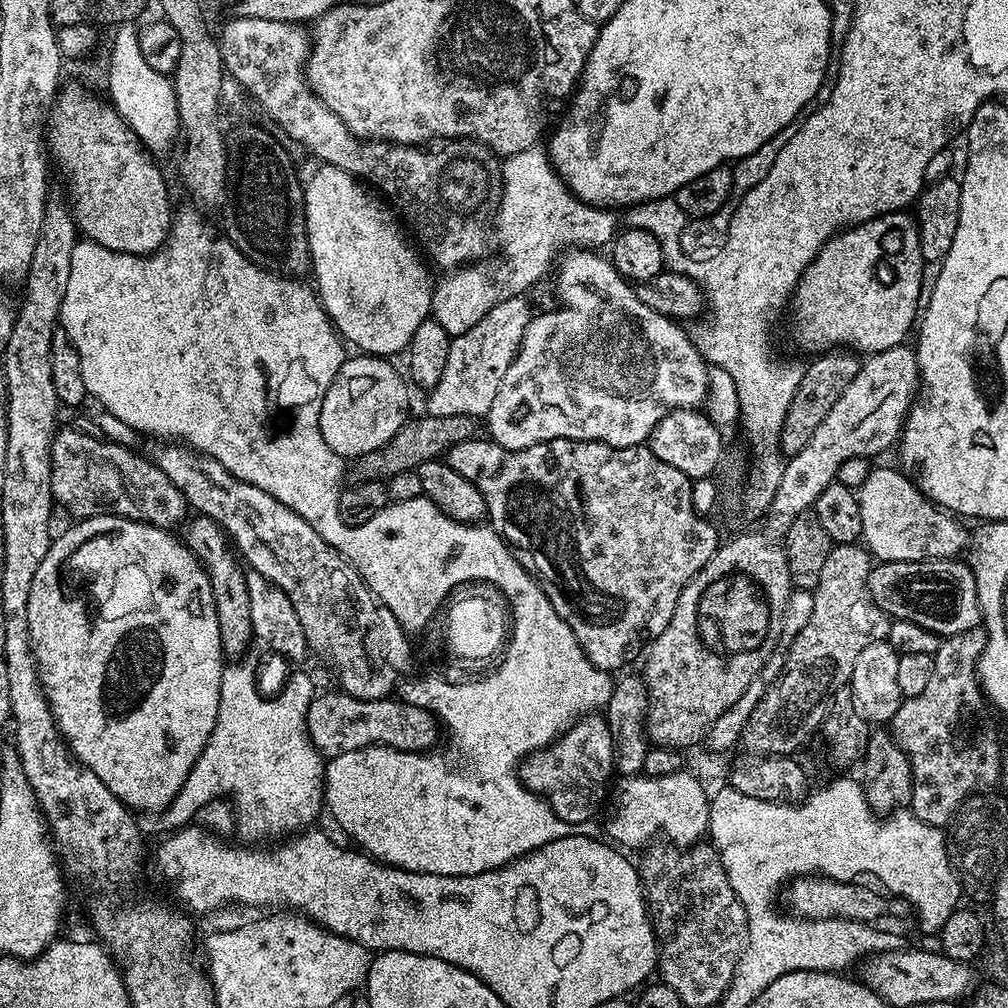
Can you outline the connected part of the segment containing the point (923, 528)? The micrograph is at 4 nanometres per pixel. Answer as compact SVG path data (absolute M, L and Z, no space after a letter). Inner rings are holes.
M873 467L860 483L858 506L863 547L880 562L951 560L959 557L960 551L968 544L968 532L960 525L963 523L955 515L933 504L899 467L896 468Z

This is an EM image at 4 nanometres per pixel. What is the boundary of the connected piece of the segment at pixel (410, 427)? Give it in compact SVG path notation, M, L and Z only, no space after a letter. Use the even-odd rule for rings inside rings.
M413 415L405 419L403 426L378 450L370 450L370 454L362 454L355 457L353 466L350 468L350 476L353 481L357 480L382 480L387 482L394 478L394 474L411 472L427 460L439 460L454 447L458 442L466 442L477 435L477 421L470 416L421 416Z

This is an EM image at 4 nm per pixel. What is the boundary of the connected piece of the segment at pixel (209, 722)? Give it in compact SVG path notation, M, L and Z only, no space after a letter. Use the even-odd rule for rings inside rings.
M90 516L81 519L79 522L73 523L67 530L66 534L55 537L52 541L52 545L48 548L46 558L42 558L42 566L38 566L38 574L34 574L34 586L30 586L30 602L26 602L26 618L30 622L30 630L32 631L32 640L38 640L38 642L32 642L32 644L38 644L38 650L36 653L36 668L40 671L40 683L44 685L44 697L50 702L52 707L52 713L56 719L57 726L60 727L60 734L64 737L64 743L67 744L70 751L72 751L73 757L79 760L80 763L84 764L94 774L98 774L98 778L102 778L102 782L110 790L110 794L114 794L118 797L123 804L128 805L129 809L135 810L137 813L140 812L152 812L151 814L159 813L161 810L167 808L168 804L178 794L178 790L182 790L182 786L186 782L186 778L190 774L190 770L194 766L194 762L198 762L198 758L202 754L202 750L206 746L206 742L210 738L210 734L214 730L214 722L218 718L218 702L220 701L220 687L222 686L222 674L226 667L226 657L223 652L220 651L220 639L218 638L218 614L214 610L214 598L212 597L212 587L210 586L210 578L208 573L204 571L204 565L201 564L200 560L188 549L186 543L182 542L181 537L175 531L167 528L159 528L158 526L150 526L146 522L138 522L137 520L131 520L130 518L122 518L121 516ZM106 588L106 592L110 592L110 588L114 588L114 596L110 594L102 594ZM118 588L124 588L128 592L122 592ZM82 604L94 604L96 606L96 620L108 620L108 622L116 622L116 618L120 616L126 616L126 614L134 614L136 612L136 638L132 636L128 642L136 642L134 644L134 654L114 654L116 648L120 646L100 646L96 644L96 628L88 628L86 624L86 618L84 618L84 610L80 608Z

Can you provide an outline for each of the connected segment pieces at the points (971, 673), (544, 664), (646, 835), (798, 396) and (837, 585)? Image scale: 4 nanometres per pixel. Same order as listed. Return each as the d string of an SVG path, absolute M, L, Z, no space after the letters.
M982 626L943 637L932 657L934 674L926 690L917 696L901 699L898 714L894 714L890 721L892 736L908 755L912 767L910 811L922 822L935 828L943 829L951 825L956 811L969 796L995 789L992 787L1000 780L1000 732L996 729L993 709L984 695L984 689L980 687L980 677L976 675L976 662L984 653L987 641L988 635Z
M192 208L186 209L185 212L175 213L167 240L158 251L151 252L149 256L111 252L105 248L97 248L88 242L77 243L70 258L70 282L66 286L66 294L62 294L58 324L78 350L78 358L82 362L82 382L86 382L89 397L101 409L108 411L115 418L120 418L126 426L136 429L140 434L149 432L152 436L168 436L164 438L183 442L187 447L203 455L214 457L227 472L234 474L234 478L250 482L258 486L258 490L266 490L275 500L282 502L290 510L294 510L294 514L306 518L306 522L310 522L310 526L314 526L314 530L318 530L318 534L322 534L322 538L326 538L328 544L333 544L339 552L344 553L344 557L360 571L360 576L368 584L368 589L386 606L390 606L394 618L398 618L398 622L409 633L416 634L425 629L428 621L436 615L437 609L453 593L453 590L469 582L485 582L505 592L515 611L514 654L509 656L507 663L504 663L504 668L489 671L480 676L481 680L472 680L469 684L447 684L449 682L447 679L425 675L424 680L412 680L408 685L407 683L403 685L403 688L405 687L402 693L404 703L413 704L431 712L446 729L449 752L440 753L436 752L437 750L429 750L421 754L373 744L371 748L359 748L341 756L331 757L327 761L329 810L336 815L341 830L346 835L353 836L361 844L357 845L367 855L379 858L383 863L391 864L394 868L402 868L406 872L429 872L443 876L473 876L489 872L512 860L517 860L518 857L528 852L538 850L550 842L573 835L573 825L562 822L562 818L554 814L554 810L544 797L539 796L537 792L531 792L524 785L518 775L518 769L529 752L548 747L557 736L562 735L567 728L571 728L581 716L603 709L612 693L613 677L592 665L588 655L581 650L578 638L574 638L570 626L566 626L564 619L554 610L550 598L546 598L546 594L536 580L520 565L515 551L499 536L495 528L491 526L483 528L484 524L480 522L455 521L454 518L447 517L425 495L419 496L414 502L416 529L413 532L387 532L386 529L379 528L379 523L376 522L371 524L342 522L338 502L340 493L346 484L346 460L345 457L334 454L330 446L326 446L326 438L322 438L320 429L320 411L322 410L322 398L330 382L334 382L334 374L338 374L338 370L346 359L345 341L338 335L336 325L328 317L328 311L321 304L319 295L309 285L308 289L303 279L268 272L265 268L260 268L246 259L238 249L231 246L225 249L224 253L212 250L208 228L204 225L203 218Z
M688 770L662 776L637 774L619 777L604 810L608 838L621 847L639 849L662 833L673 845L688 848L701 841L707 833L710 804L711 799L706 796L702 785Z
M833 350L830 352L819 353L809 364L806 364L802 374L802 382L798 382L798 390L794 390L794 398L790 402L790 410L786 410L786 422L782 422L780 431L779 451L785 457L791 458L796 456L814 438L814 430L822 426L822 418L830 414L834 402L842 398L842 393L846 386L858 374L862 363L861 357L851 350Z
M859 543L837 544L832 547L826 563L822 566L822 574L818 574L818 586L812 592L814 612L810 614L810 622L802 626L802 632L798 634L796 641L785 651L783 670L780 671L779 677L768 685L758 706L754 706L754 714L750 714L746 722L742 737L742 748L748 751L745 753L756 758L796 754L823 725L826 701L829 697L839 693L843 689L840 687L843 684L845 687L851 681L854 661L858 659L858 654L862 654L862 650L866 650L866 646L870 646L873 640L888 639L890 617L886 613L879 610L860 612L860 596L862 600L868 586L868 575L873 567L873 557Z

